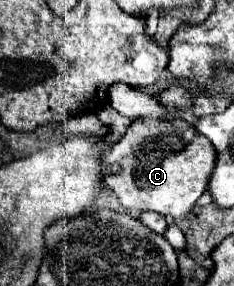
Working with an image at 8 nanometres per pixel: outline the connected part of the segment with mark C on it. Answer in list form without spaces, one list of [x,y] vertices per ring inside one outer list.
[[[134,119],[126,135],[104,153],[102,161],[122,165],[118,175],[104,179],[104,185],[112,189],[128,209],[156,211],[160,215],[184,219],[206,191],[216,157],[218,153],[214,145],[210,145],[210,141],[184,119]]]

